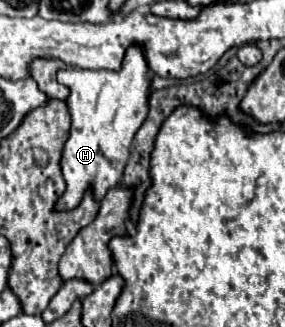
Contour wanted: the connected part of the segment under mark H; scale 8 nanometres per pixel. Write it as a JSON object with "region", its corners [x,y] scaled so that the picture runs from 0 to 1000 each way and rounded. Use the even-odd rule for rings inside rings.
{"region":[[[453,144],[425,217],[235,211],[200,223],[207,254],[249,272],[235,303],[249,339],[249,407],[214,480],[214,523],[235,578],[200,621],[200,639],[270,633],[305,572],[319,572],[333,609],[354,615],[389,572],[425,560],[439,498],[453,492],[460,425],[516,358],[523,248],[509,229],[516,193],[495,144]]]}

